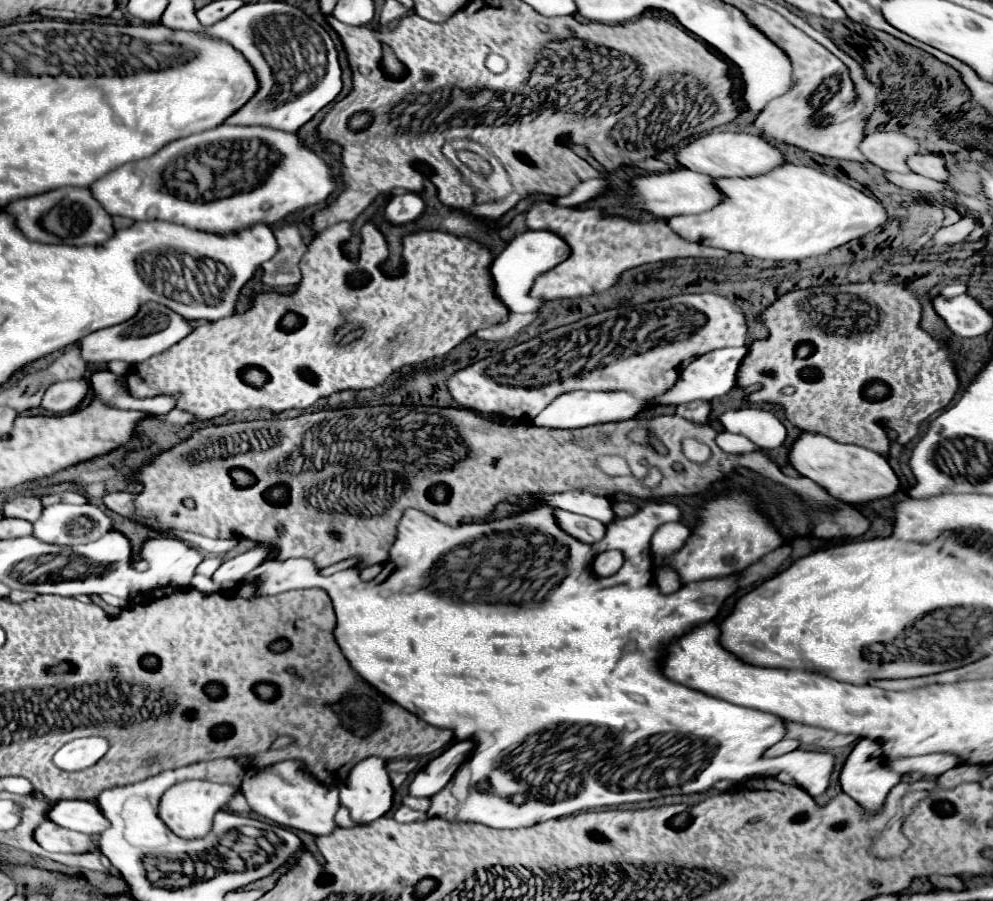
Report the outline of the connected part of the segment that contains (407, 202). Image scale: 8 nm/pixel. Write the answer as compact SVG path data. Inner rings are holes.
M415 193L394 196L383 208L383 220L391 226L403 226L417 220L425 210L425 202Z

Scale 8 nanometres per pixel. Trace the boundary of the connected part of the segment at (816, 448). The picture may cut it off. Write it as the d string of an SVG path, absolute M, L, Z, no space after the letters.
M803 432L793 444L789 460L797 472L813 480L817 486L821 486L829 496L833 496L839 502L863 504L863 502L891 496L899 488L899 480L895 472L891 470L887 460L881 458L877 452L855 444L839 444L819 434Z

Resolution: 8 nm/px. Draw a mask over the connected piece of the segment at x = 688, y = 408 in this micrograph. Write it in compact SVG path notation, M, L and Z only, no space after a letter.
M693 400L689 404L681 404L677 406L677 414L689 422L695 424L709 424L709 416L711 416L711 402L707 400Z

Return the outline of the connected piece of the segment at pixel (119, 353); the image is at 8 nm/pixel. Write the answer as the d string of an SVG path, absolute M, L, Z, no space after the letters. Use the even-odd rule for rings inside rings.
M149 302L149 304L143 304L131 320L85 336L81 340L81 354L91 364L107 364L111 360L123 360L127 364L137 364L159 352L165 352L167 348L171 348L173 344L189 336L189 332L193 332L193 326L189 320L181 318L177 312L173 312L171 308L165 308L163 304Z

